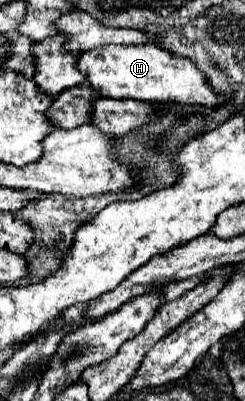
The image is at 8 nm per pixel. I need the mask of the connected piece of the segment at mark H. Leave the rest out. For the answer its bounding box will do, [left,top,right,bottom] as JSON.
[78,44,228,106]

